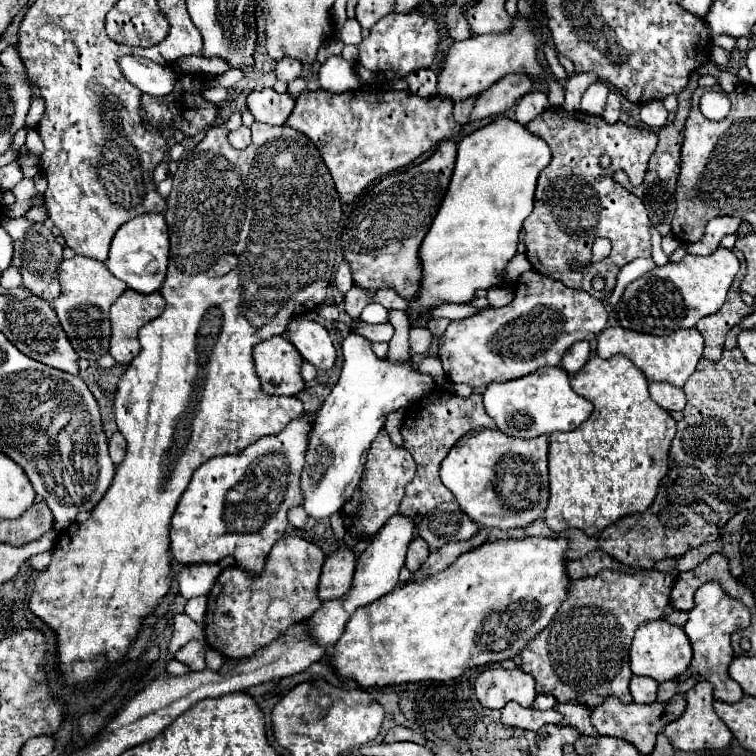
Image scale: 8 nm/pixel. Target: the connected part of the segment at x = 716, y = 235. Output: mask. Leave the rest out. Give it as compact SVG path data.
M720 216L720 218L712 218L708 224L706 224L706 232L702 236L702 240L694 242L694 244L686 244L686 250L690 254L700 254L700 256L708 256L712 254L722 236L726 234L736 234L738 232L738 226L740 226L742 220L734 218L734 216Z

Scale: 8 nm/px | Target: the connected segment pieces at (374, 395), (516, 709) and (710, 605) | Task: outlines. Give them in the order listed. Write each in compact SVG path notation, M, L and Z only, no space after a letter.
M358 334L348 335L342 342L341 351L344 363L340 380L312 422L306 464L300 474L302 508L316 520L330 518L346 500L350 500L362 478L366 452L374 436L384 428L386 414L400 406L410 406L438 388L430 374L414 372L410 362L390 364L388 360L380 360L373 352L371 342Z
M508 702L502 708L502 724L522 728L522 730L538 730L544 724L560 724L562 716L556 710L534 710L522 708L518 702Z
M714 582L702 584L696 592L696 606L688 612L688 622L684 624L684 632L688 634L690 642L692 642L692 662L690 662L690 670L700 674L704 680L708 680L714 686L714 698L722 700L722 702L738 702L744 692L742 688L728 676L728 664L734 658L732 646L730 646L730 634L734 632L734 628L744 628L750 624L750 612L748 608L730 598L726 592L722 592L720 586L716 586Z

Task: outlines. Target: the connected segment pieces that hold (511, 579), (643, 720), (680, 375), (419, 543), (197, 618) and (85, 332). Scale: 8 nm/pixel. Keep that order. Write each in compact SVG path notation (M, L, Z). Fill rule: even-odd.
M508 538L484 542L470 552L458 556L444 572L434 576L406 582L394 592L382 596L366 608L358 608L348 620L346 630L338 644L330 648L330 664L340 678L354 678L364 688L436 680L448 682L462 676L472 666L484 666L490 662L502 662L518 656L530 640L542 632L562 600L570 594L570 576L566 570L566 550L570 540L566 538Z
M608 696L602 704L598 704L592 710L592 724L594 728L602 734L602 736L616 736L622 740L628 740L630 744L634 744L640 754L650 754L656 742L656 734L664 730L664 726L676 718L682 716L686 708L686 700L684 696L670 700L668 704L660 704L660 702L652 702L652 704L638 704L638 702L630 702L630 704L622 704L618 698Z
M606 328L598 336L598 356L600 358L610 358L616 354L622 354L630 358L650 382L670 382L678 388L684 386L684 382L690 378L690 374L696 370L696 364L702 356L704 350L704 338L696 328L688 330L676 330L668 336L652 336L652 334L642 334L626 328Z
M416 536L416 538L410 542L410 546L408 546L406 568L408 568L410 572L416 572L416 570L424 564L424 560L426 560L428 554L430 554L430 552L428 552L428 544L426 544L420 536Z
M206 596L190 598L188 604L186 604L184 614L188 614L194 622L204 622L204 616L206 616Z
M74 256L70 260L62 260L60 284L62 284L62 294L54 302L58 320L64 332L68 334L68 340L72 342L74 350L78 352L78 356L86 360L98 360L108 352L108 340L110 340L108 308L128 286L122 280L118 280L114 274L110 274L100 260L94 260L90 256Z

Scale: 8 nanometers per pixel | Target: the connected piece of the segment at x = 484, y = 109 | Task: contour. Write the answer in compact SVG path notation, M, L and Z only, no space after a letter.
M508 74L494 88L480 94L480 100L476 102L470 120L494 116L506 112L510 106L514 106L524 94L532 90L532 80L526 74Z

